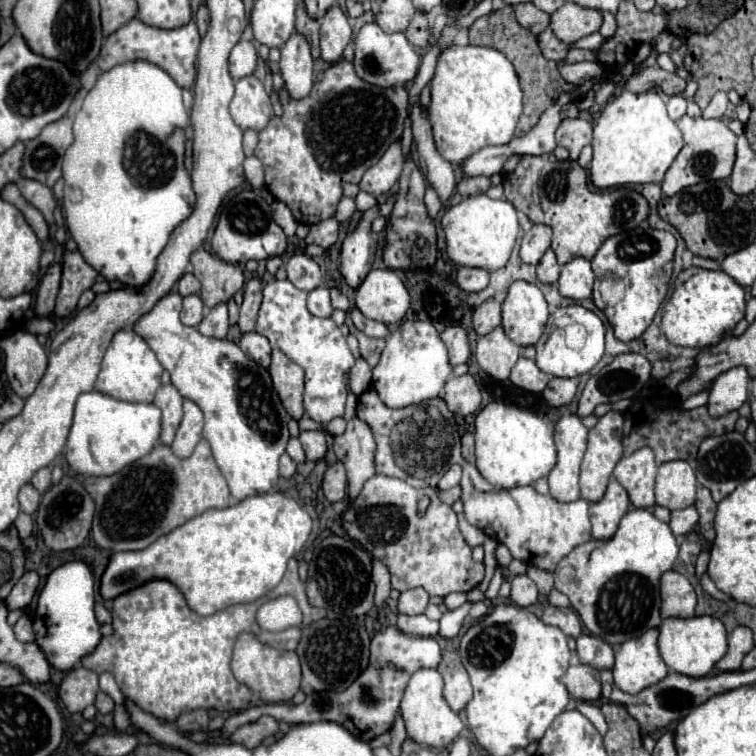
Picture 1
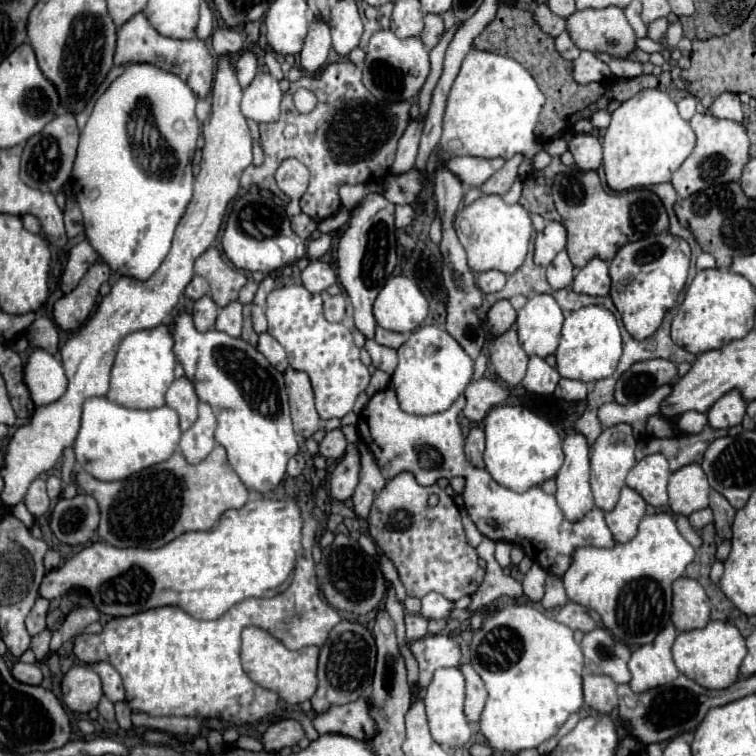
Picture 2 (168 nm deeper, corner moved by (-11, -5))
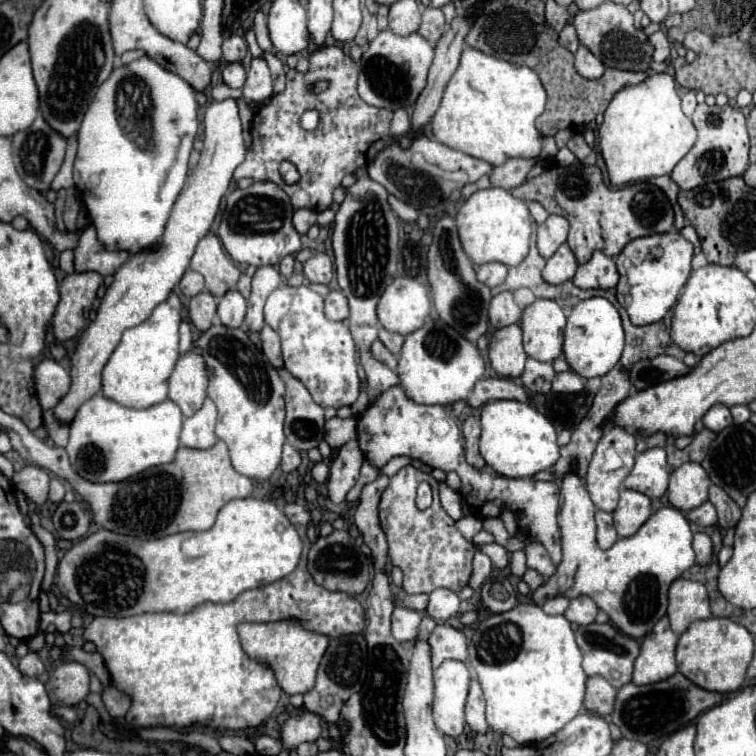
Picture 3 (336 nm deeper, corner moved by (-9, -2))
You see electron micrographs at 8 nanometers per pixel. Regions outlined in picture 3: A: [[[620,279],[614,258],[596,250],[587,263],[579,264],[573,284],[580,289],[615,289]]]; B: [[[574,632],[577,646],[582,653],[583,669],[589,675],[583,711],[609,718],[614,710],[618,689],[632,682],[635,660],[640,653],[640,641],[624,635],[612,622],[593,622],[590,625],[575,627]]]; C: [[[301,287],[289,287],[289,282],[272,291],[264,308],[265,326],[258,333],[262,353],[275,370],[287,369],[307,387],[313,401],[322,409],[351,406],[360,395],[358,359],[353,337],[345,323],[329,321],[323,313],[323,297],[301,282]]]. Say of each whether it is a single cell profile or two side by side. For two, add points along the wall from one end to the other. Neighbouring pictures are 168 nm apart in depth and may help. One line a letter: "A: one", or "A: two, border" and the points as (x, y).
A: one
B: two, border (589, 677), (599, 674), (617, 690)
C: two, border (265, 324), (268, 324), (279, 337), (284, 367)

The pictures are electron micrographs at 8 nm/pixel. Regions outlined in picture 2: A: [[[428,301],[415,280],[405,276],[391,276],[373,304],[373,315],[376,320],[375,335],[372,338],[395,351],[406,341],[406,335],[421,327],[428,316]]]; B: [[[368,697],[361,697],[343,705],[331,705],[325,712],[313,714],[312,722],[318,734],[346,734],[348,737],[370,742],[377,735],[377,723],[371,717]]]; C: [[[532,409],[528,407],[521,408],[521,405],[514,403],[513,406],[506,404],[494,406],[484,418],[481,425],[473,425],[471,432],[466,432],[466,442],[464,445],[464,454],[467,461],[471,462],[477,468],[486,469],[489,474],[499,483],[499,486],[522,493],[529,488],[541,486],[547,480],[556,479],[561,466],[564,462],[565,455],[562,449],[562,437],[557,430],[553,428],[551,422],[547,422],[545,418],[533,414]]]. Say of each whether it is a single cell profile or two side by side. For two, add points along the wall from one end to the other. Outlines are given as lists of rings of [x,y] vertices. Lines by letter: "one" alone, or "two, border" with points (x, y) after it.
A: two, border (376, 325), (391, 330), (406, 334)
B: one
C: two, border (482, 425), (485, 435), (482, 459), (485, 468)

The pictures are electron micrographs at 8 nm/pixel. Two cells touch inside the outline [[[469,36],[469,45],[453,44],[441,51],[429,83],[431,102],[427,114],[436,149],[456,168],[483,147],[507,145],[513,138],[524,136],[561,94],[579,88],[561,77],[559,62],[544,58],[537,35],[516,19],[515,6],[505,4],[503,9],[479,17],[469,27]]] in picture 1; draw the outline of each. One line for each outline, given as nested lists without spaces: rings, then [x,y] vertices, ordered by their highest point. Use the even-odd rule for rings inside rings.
[[[505,4],[503,9],[479,17],[469,27],[469,44],[486,46],[504,53],[514,65],[523,92],[523,110],[515,130],[515,138],[522,137],[538,124],[542,113],[556,103],[561,94],[576,91],[579,86],[567,83],[560,75],[559,62],[545,59],[537,35],[520,25],[515,16],[515,6]]]
[[[447,46],[438,56],[434,75],[429,83],[431,102],[429,121],[436,149],[456,168],[483,147],[507,145],[515,138],[515,130],[523,110],[523,92],[514,65],[504,53],[486,46]]]

